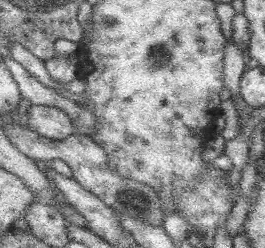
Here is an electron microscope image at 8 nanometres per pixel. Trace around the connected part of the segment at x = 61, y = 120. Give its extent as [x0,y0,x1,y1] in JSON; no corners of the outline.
[23,105,75,140]

